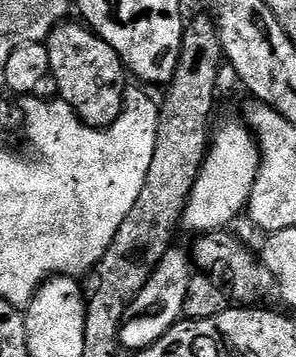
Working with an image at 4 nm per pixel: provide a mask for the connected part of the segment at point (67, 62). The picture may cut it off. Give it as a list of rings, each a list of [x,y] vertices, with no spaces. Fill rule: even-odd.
[[[66,21],[49,33],[49,73],[57,85],[60,101],[67,103],[89,126],[106,127],[121,114],[127,89],[127,71],[121,58],[88,26]]]

